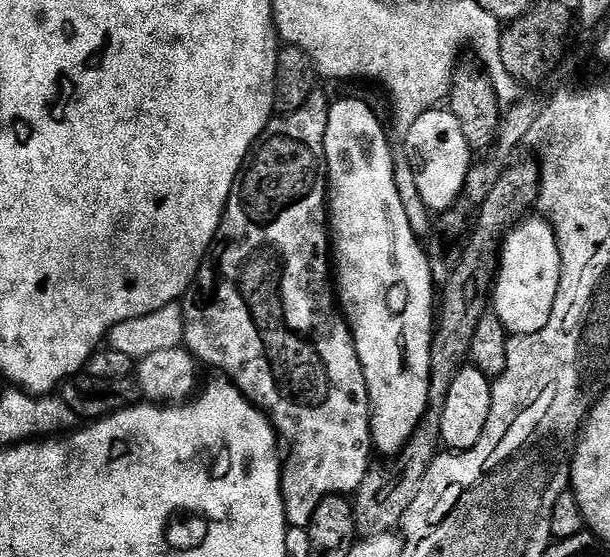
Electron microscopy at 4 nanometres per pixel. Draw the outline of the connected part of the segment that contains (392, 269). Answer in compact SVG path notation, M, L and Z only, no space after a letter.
M342 99L339 103L336 101L330 103L330 116L328 117L328 129L326 130L326 177L328 180L328 230L332 236L332 263L336 268L336 298L340 304L340 310L346 316L346 321L350 325L350 332L354 338L356 345L356 353L360 357L360 365L364 369L364 381L368 385L368 397L370 398L370 438L372 440L372 447L375 452L378 451L382 455L397 456L402 451L406 443L412 437L417 426L420 425L421 418L424 417L429 403L429 379L430 379L430 362L432 361L432 349L430 346L433 343L433 335L436 320L436 284L432 273L429 269L429 257L427 255L427 248L423 246L420 239L414 235L411 225L408 223L407 214L404 213L403 204L400 202L399 194L396 191L396 181L394 180L394 168L396 164L396 157L390 152L390 143L386 140L386 131L382 128L382 123L378 120L378 115L365 103L362 99Z

